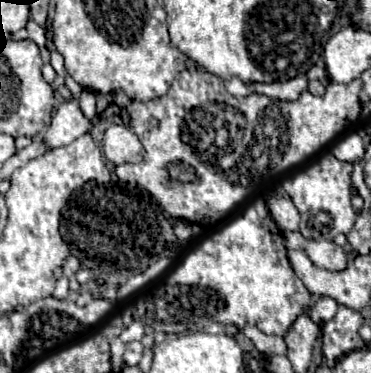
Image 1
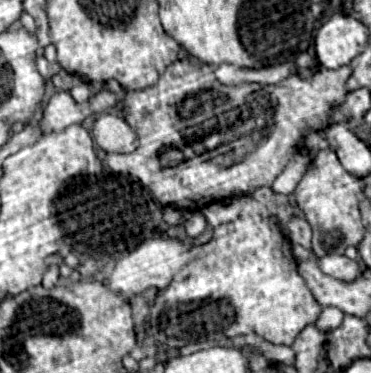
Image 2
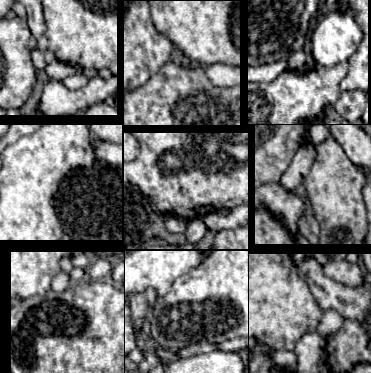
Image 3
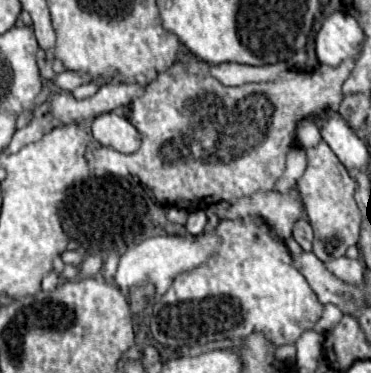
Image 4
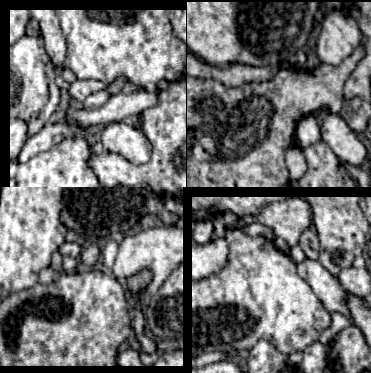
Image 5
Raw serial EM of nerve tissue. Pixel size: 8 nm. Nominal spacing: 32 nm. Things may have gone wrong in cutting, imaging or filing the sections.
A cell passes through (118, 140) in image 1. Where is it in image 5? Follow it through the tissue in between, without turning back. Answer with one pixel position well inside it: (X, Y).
(119, 138)

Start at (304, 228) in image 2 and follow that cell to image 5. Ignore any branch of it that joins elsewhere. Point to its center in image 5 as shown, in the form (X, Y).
(310, 242)

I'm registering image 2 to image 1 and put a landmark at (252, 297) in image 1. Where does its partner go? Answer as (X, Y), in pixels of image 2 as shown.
(261, 308)

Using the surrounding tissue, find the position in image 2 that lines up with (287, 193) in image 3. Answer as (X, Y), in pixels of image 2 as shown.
(280, 198)

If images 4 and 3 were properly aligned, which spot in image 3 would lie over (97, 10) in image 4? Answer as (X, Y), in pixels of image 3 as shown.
(90, 0)

